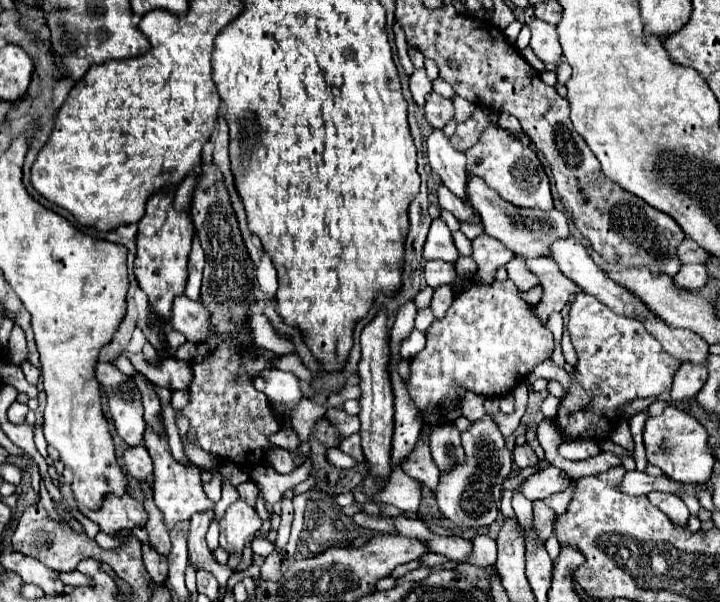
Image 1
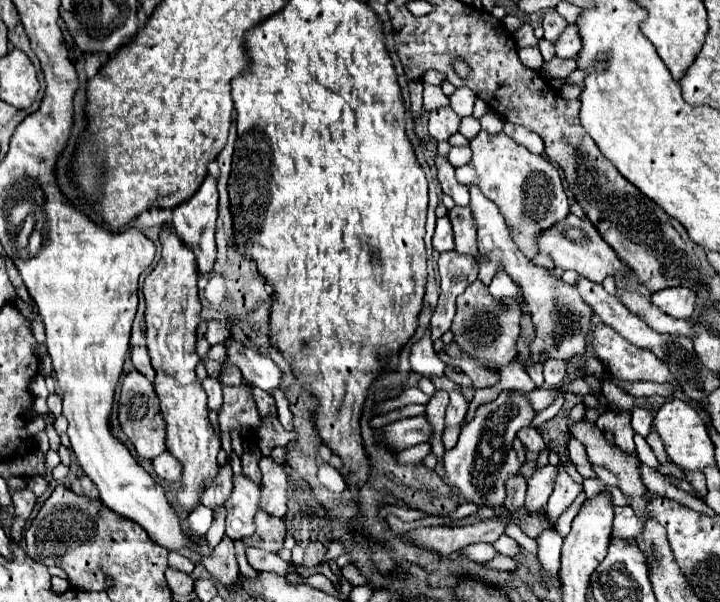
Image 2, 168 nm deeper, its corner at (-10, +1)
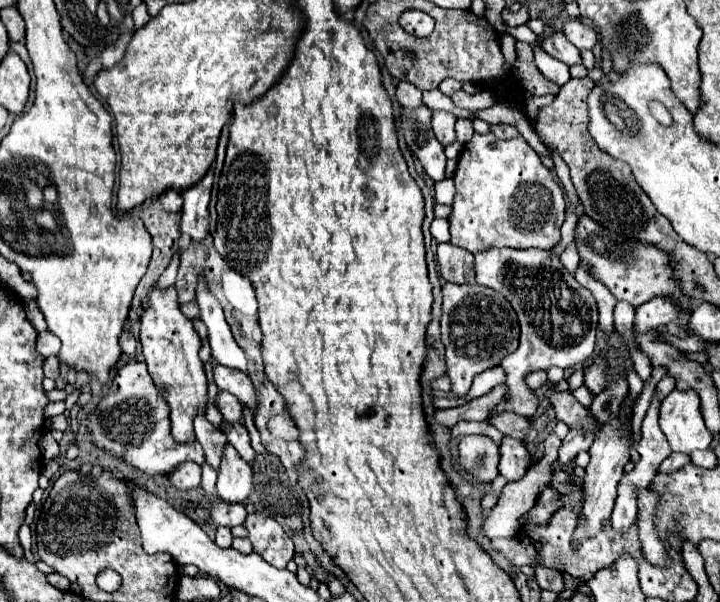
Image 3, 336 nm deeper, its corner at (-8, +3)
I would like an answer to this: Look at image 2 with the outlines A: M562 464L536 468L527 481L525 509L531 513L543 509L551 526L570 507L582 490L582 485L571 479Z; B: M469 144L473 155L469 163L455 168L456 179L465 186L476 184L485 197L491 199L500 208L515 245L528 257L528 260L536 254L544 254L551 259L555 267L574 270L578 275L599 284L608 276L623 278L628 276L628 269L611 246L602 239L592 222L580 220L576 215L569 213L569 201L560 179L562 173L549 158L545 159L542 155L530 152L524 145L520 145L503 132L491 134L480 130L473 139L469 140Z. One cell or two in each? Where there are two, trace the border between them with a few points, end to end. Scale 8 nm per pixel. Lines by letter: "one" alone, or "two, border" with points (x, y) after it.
A: two, border (557, 467), (557, 475), (552, 492), (543, 508)
B: two, border (568, 211), (566, 216), (548, 228), (544, 228), (534, 238), (537, 253)

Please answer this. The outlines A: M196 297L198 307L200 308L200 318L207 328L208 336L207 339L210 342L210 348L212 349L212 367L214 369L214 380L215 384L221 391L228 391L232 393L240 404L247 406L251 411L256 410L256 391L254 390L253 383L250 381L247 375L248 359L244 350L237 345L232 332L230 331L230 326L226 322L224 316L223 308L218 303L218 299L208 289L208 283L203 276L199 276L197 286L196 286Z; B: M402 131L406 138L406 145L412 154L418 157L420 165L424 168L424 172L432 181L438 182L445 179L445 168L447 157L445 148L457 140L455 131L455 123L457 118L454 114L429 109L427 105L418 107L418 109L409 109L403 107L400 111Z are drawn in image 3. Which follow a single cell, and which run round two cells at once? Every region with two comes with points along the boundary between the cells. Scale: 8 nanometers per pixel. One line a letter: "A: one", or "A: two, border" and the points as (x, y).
A: two, border (212, 358), (225, 366), (242, 370), (245, 373)
B: two, border (433, 110), (430, 119), (431, 130), (435, 138), (445, 147)

